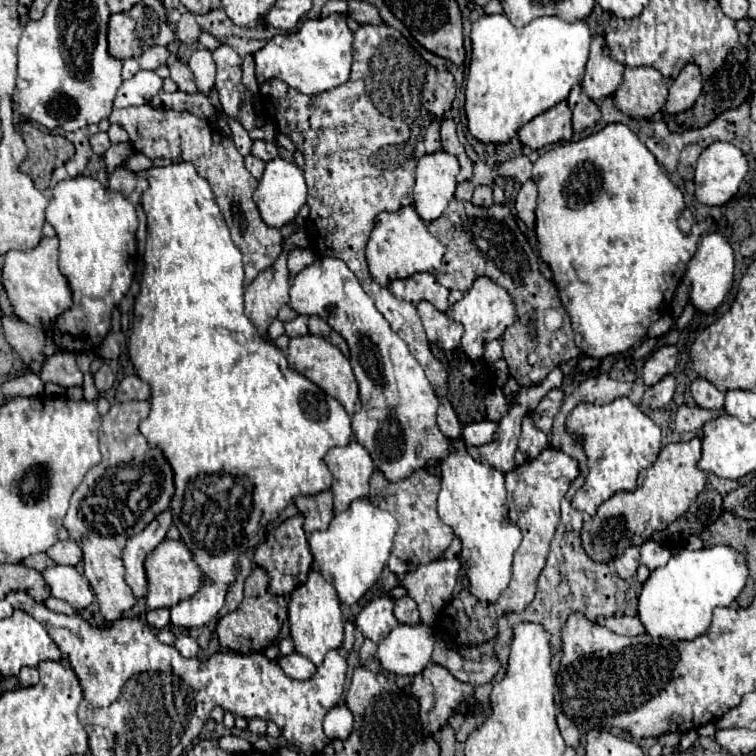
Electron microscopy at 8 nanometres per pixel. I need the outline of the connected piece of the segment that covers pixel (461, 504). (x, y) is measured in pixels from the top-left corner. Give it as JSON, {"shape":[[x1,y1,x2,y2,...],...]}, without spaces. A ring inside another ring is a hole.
{"shape":[[461,438,449,440,449,456,441,460,441,490,437,502,439,518,461,538,461,552,469,552,469,564,461,572,461,580,469,578,471,594,479,600,499,598,511,576,513,554,521,544,521,532,513,524,505,524,505,472,473,460]]}

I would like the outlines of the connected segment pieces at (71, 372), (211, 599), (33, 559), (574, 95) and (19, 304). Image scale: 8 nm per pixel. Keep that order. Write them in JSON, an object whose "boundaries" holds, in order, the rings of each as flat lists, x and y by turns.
{"boundaries":[[[55,352,39,372,39,378,43,382,53,382,63,388,81,386,83,384,83,372,75,364,75,356,71,352]],[[175,162,163,168,153,166,149,170,139,172,139,176,149,182,149,188,141,196,141,206,147,216,147,250,145,250,145,270,143,270,143,280,141,280,141,292,135,300,135,324,129,336,129,356,131,356,131,362,135,364,137,376,149,382,151,386,151,412,141,422,139,430,149,440,149,444,157,444,165,452,169,464,173,464,173,472,175,472,175,496,171,500,173,524,179,528,181,540,191,548,199,568,209,578,203,582,199,592,195,592,189,600,179,602,177,606,171,608,171,624,177,628,199,628,199,626,205,626,211,618,215,618,217,612,223,608,227,588,237,576,235,564,237,564,239,554,245,552,247,548,257,546,261,540,261,518,273,520,293,498,327,490,333,478,323,458,329,448,349,444,353,438,353,430,351,430,351,416,345,412,341,402,337,402,335,398,333,402,329,402,329,396,319,386,315,386,309,378,301,376,299,372,291,370,285,354,279,348,275,348,271,342,263,340,257,334,257,328,253,326,253,322,243,314,241,252,231,242,229,228,215,204,215,196,207,180,195,172,195,166,191,162]],[[41,552,41,554,33,554,33,556,25,558,25,560,21,560,21,564,23,564,23,566,29,566,29,568,35,568,35,570,41,572,41,570,53,566,55,562,53,562,45,552]],[[579,84,571,90,571,94,567,98,567,104,573,112,573,130,575,132,583,132,585,128,595,126,597,120,601,118,601,112,599,112,597,104,581,92]],[[43,238,33,250,9,250,3,260,3,288,19,320,47,332,49,322,55,320,71,304,71,290,57,266,57,238]]]}

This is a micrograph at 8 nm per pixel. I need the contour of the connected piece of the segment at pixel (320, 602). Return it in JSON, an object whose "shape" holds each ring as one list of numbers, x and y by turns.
{"shape":[[309,570,307,580,291,592,289,600,289,626,295,642,295,652,309,658,315,666,321,664,325,654,343,644,343,614,339,610,339,598,335,588,315,570]]}

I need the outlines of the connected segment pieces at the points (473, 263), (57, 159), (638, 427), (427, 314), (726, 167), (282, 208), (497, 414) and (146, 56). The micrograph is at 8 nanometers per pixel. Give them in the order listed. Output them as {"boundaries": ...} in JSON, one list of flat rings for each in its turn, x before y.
{"boundaries":[[[453,198,441,218,429,222,429,232,439,238,445,246,445,256,439,272,441,284,449,290,457,288,467,292,475,278,487,276,497,286,505,288,515,302,515,324,507,328,503,342,503,358,509,366,509,376,517,380,519,386,533,386,545,380,545,376,565,360,577,358,581,352,575,346,573,330,567,314,563,316,563,326,557,332,545,328,545,310,559,308,561,300,553,282,545,280,539,272,539,258,531,244,517,226,515,216,505,204,493,204,491,208,475,206]],[[21,122,19,130,23,140,27,140,27,158,19,168,27,176,31,176,39,190,45,190,49,186,51,172,71,160,75,156,75,148,67,138,43,132,33,122]],[[617,398,609,404,579,404,567,416,567,432,575,434,583,442,587,454,589,474,585,484,571,498,573,508,593,516,597,506,617,492,633,492,637,474,651,466,661,450,659,426,643,414,629,398]],[[419,302,417,306,419,318,423,322,423,328,427,332,427,340,441,346,443,350,453,350,461,342,463,326,459,322,449,320,447,314,439,312,431,302]],[[713,142,711,146,707,146,703,150,703,154,699,156,697,168,695,168,695,196,697,196,697,200,707,206,723,206,737,194,747,172,749,172,749,164,747,164,743,150,739,150,731,142]],[[275,158,271,162,267,162,265,166,265,174,259,180,257,190,253,192,253,200,261,212,261,218,267,226,271,228,283,228,285,224,291,224,299,212,299,208,305,204,307,200,307,186,305,186,305,178,301,168,297,168,297,164,289,164,283,158]],[[495,388,485,398,485,404,487,404,487,420,491,420,491,422,499,422,505,416,505,412,509,410,507,398,505,398,505,394,503,394,501,388]],[[151,46,147,52,139,56,139,64,143,70,155,70,165,64,169,58,169,50,165,46]]]}

